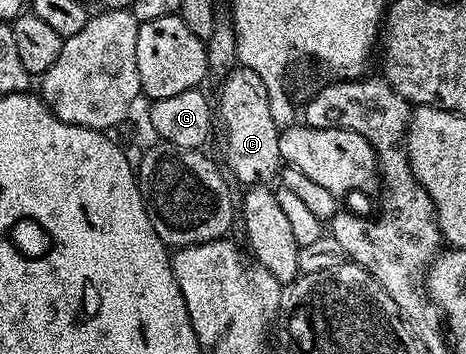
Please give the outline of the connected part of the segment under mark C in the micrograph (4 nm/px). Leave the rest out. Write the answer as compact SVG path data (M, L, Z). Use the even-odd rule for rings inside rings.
M236 66L221 84L216 108L219 119L221 116L227 129L226 160L231 172L244 186L271 183L279 175L282 166L278 150L281 131L270 114L269 94L264 80L260 79L254 70Z

